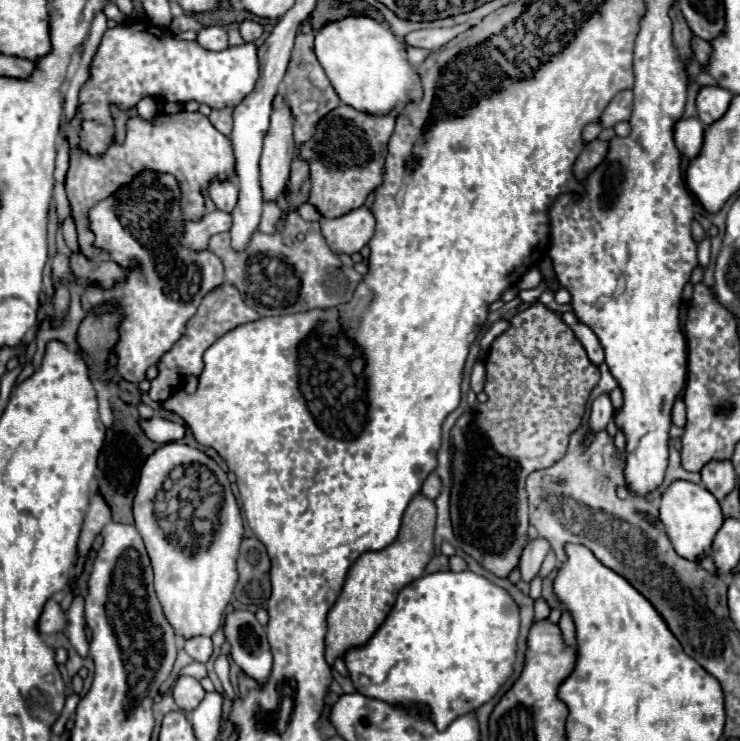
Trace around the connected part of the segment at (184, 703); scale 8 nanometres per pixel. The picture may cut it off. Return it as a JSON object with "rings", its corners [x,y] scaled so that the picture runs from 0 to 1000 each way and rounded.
{"rings":[[[243,912],[238,918],[235,931],[232,931],[232,939],[235,939],[241,955],[249,958],[249,961],[259,961],[273,947],[276,937],[278,934],[270,926],[270,920],[265,915],[259,915],[259,912]]]}

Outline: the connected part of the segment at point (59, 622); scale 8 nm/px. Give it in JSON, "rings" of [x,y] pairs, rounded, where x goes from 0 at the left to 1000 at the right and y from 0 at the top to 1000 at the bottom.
{"rings":[[[68,807],[62,815],[59,815],[59,823],[54,829],[54,837],[51,837],[51,853],[57,856],[73,856],[73,853],[84,853],[89,848],[89,834],[81,823],[81,815]]]}

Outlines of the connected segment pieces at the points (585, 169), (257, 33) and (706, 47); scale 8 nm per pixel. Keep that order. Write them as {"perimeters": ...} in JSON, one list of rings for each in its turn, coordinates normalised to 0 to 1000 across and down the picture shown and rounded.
{"perimeters":[[[[800,189],[789,197],[789,202],[784,205],[778,221],[776,221],[776,235],[781,243],[792,240],[819,211],[822,205],[822,192],[814,192],[814,189]]],[[[330,27],[330,30],[324,32],[324,46],[327,46],[330,57],[346,57],[346,54],[354,49],[354,43],[357,43],[357,38],[354,38],[351,32],[346,32],[346,30]]],[[[938,49],[935,51],[935,67],[938,67],[938,78],[943,81],[943,86],[954,89],[959,76],[962,76],[962,59],[949,54],[949,51],[943,51],[943,49]]]]}

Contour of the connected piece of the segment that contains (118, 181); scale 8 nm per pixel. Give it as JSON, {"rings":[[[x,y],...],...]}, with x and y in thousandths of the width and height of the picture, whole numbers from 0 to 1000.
{"rings":[[[241,151],[241,154],[216,154],[208,165],[197,165],[189,157],[181,157],[173,162],[170,189],[168,194],[151,194],[141,211],[122,213],[111,202],[105,202],[105,170],[108,165],[100,159],[95,167],[81,170],[81,178],[95,192],[95,227],[89,238],[89,262],[97,278],[100,300],[105,308],[105,329],[108,340],[127,351],[135,343],[143,343],[141,337],[127,332],[127,316],[119,305],[119,283],[130,278],[130,273],[157,262],[165,251],[173,251],[189,229],[211,229],[219,235],[232,235],[243,248],[254,251],[254,262],[243,270],[243,283],[249,294],[254,297],[270,297],[276,291],[276,256],[289,243],[314,243],[319,238],[316,232],[316,202],[308,184],[297,181],[286,165],[273,157],[270,151]]]}

